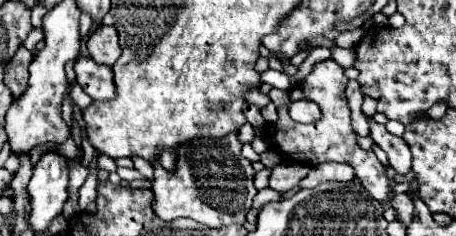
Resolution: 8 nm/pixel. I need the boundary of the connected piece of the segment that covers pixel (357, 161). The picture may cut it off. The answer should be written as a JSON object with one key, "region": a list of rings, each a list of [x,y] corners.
{"region":[[[324,60],[320,64],[314,66],[314,70],[302,80],[298,82],[292,90],[290,90],[290,100],[302,100],[302,98],[310,98],[312,102],[316,102],[322,110],[322,118],[318,122],[312,124],[298,124],[288,116],[288,108],[282,106],[278,108],[278,122],[270,128],[270,136],[274,140],[274,148],[292,158],[294,162],[300,164],[308,164],[308,166],[316,166],[322,162],[344,162],[350,164],[356,170],[356,176],[362,180],[362,186],[380,202],[388,202],[390,198],[390,180],[386,176],[384,164],[376,158],[376,154],[372,150],[362,150],[356,144],[356,134],[350,126],[350,108],[344,96],[344,88],[346,88],[348,78],[344,76],[344,70],[332,60]]]}

